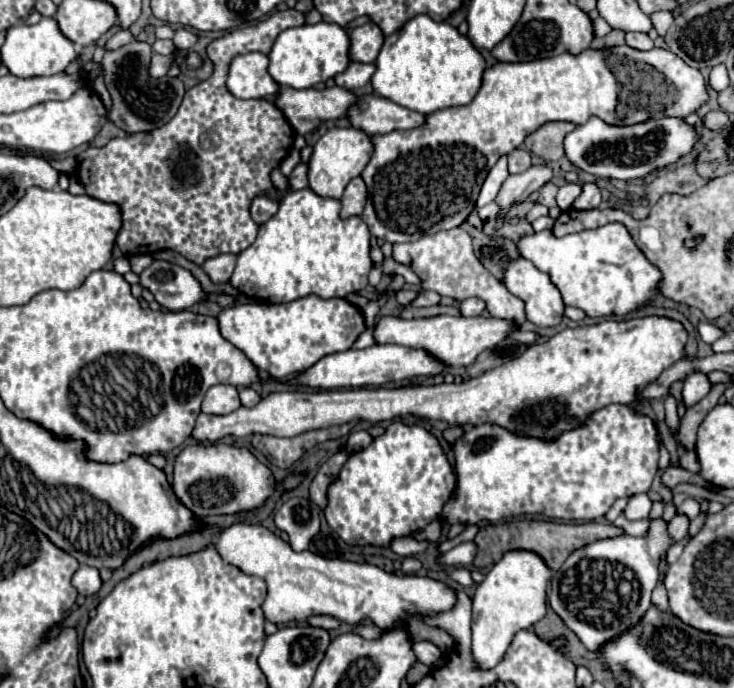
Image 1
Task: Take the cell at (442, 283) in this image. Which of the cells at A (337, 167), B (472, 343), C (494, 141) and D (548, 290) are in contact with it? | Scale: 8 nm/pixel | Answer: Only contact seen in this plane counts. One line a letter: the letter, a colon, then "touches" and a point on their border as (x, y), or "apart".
A: apart
B: touches (504, 318)
C: touches (426, 234)
D: touches (518, 298)

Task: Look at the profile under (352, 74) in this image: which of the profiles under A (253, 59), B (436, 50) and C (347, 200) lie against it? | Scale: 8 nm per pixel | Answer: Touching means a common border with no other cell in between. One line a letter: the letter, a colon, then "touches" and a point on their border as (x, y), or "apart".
A: apart
B: touches (373, 72)
C: apart

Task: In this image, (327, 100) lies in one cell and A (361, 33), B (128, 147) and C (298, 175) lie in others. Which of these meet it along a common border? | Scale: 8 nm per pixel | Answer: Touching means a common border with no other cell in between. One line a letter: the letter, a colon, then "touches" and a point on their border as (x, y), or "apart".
A: apart
B: touches (284, 117)
C: apart

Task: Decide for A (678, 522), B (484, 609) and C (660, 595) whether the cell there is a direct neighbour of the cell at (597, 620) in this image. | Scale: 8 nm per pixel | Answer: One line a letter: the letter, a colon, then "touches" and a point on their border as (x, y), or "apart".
A: touches (670, 533)
B: touches (548, 589)
C: touches (652, 593)

